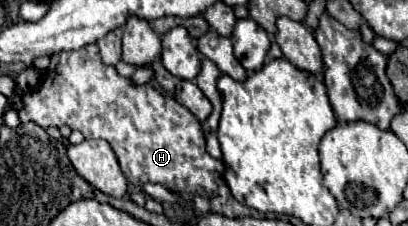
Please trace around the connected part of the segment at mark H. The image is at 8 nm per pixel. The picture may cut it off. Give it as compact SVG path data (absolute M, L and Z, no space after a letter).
M97 43L85 45L77 51L63 51L59 65L51 73L51 81L47 75L43 79L43 83L39 85L39 89L21 95L21 103L23 103L23 107L17 111L21 123L33 121L43 129L67 125L69 129L81 131L85 135L85 139L89 139L89 137L105 139L111 145L111 149L115 151L123 175L133 185L159 183L159 185L167 187L169 191L177 193L179 197L183 197L183 193L185 193L189 197L201 195L205 199L211 199L217 193L219 185L215 179L223 177L225 163L221 159L213 159L207 153L205 129L203 129L201 121L187 107L177 103L173 97L159 93L149 83L135 85L131 79L121 77L115 67L103 65L101 57L99 57Z

